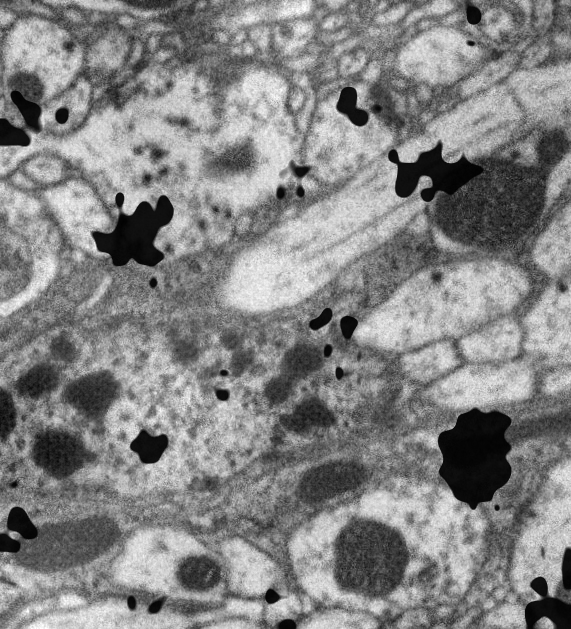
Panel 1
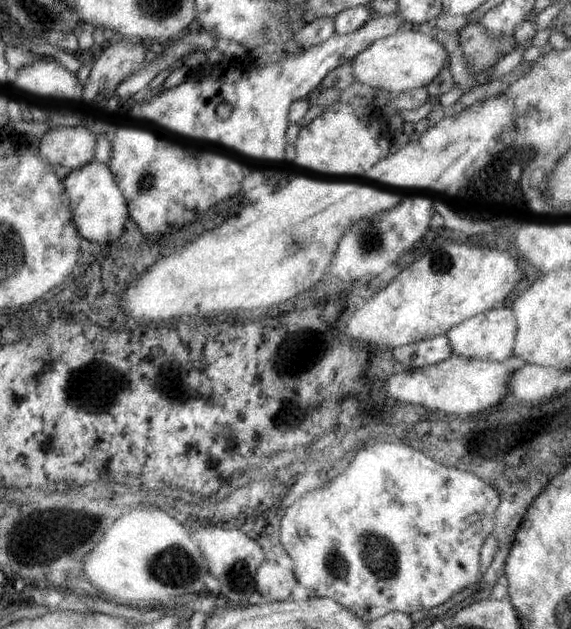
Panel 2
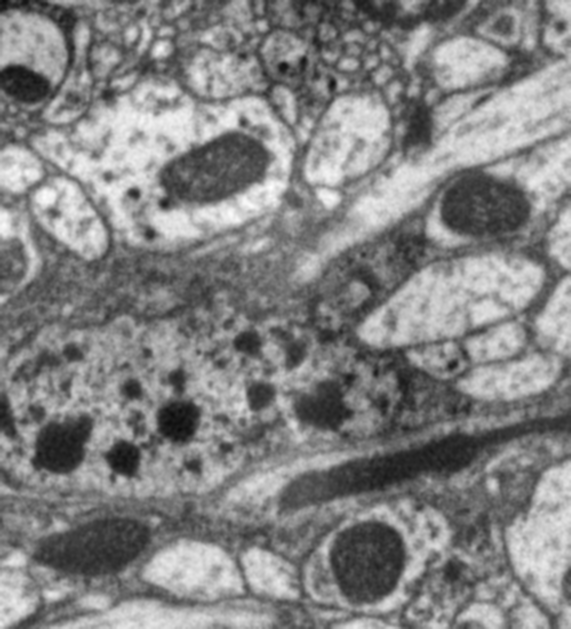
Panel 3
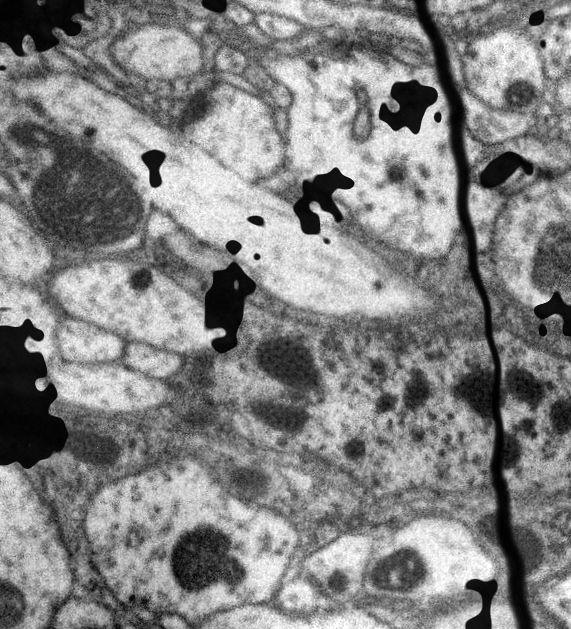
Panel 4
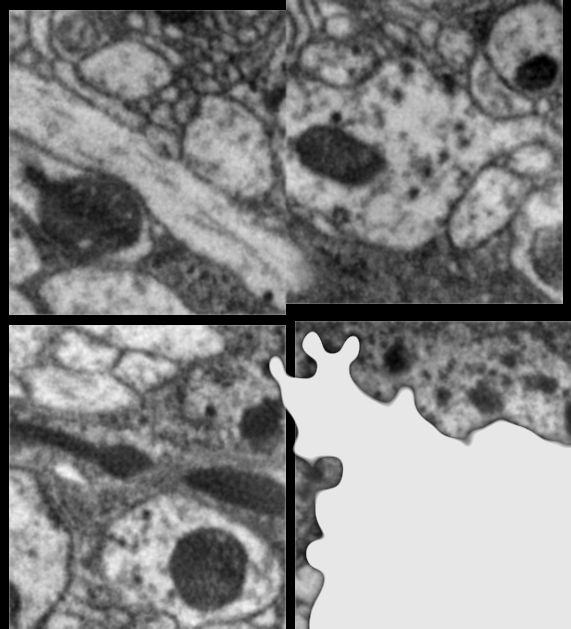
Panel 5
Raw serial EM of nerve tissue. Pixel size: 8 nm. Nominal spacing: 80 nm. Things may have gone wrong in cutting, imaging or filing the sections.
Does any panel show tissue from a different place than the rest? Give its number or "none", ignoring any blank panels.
none

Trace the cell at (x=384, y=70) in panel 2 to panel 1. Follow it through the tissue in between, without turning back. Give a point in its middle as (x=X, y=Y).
(x=439, y=56)

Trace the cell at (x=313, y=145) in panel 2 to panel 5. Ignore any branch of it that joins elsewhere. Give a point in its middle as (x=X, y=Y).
(x=224, y=142)

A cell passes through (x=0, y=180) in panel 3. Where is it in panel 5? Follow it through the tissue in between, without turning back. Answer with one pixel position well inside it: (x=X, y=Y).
(x=534, y=160)

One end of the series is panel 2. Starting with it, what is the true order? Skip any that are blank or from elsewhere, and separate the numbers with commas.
2, 4, 1, 5, 3

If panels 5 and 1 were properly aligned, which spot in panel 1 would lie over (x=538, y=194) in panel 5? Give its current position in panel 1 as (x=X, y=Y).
(x=23, y=205)

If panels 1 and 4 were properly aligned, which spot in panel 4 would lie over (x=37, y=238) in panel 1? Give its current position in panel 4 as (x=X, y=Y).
(x=525, y=240)

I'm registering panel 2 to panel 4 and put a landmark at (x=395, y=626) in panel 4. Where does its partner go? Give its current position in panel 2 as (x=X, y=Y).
(x=189, y=624)

